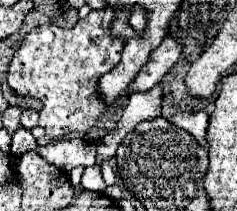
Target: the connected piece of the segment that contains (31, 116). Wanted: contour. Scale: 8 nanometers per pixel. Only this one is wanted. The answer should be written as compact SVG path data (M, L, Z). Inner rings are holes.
M26 108L26 110L22 110L22 114L20 114L20 124L24 126L24 128L34 128L34 126L38 126L38 112L36 110L32 110L32 108Z

